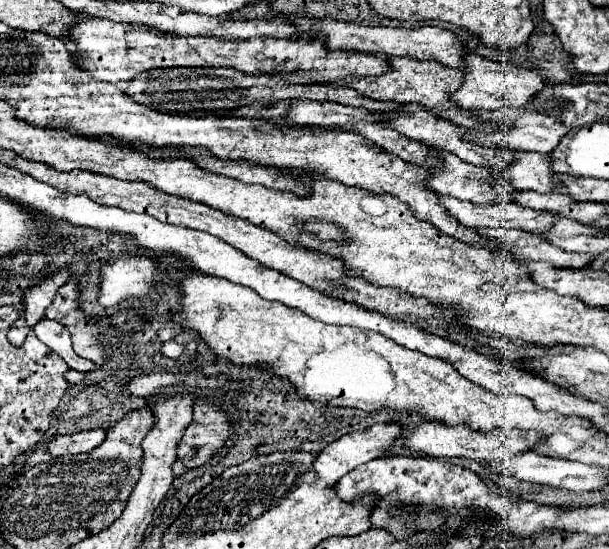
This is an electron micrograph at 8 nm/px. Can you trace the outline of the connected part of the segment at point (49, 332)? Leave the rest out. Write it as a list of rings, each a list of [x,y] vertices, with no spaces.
[[[44,318],[44,320],[38,322],[38,326],[34,326],[34,334],[36,334],[46,346],[50,346],[56,354],[60,354],[70,368],[80,370],[80,372],[88,372],[88,370],[98,368],[96,364],[92,364],[90,360],[80,358],[80,356],[72,350],[70,332],[68,332],[68,328],[62,326],[60,322],[54,322],[54,320]]]

